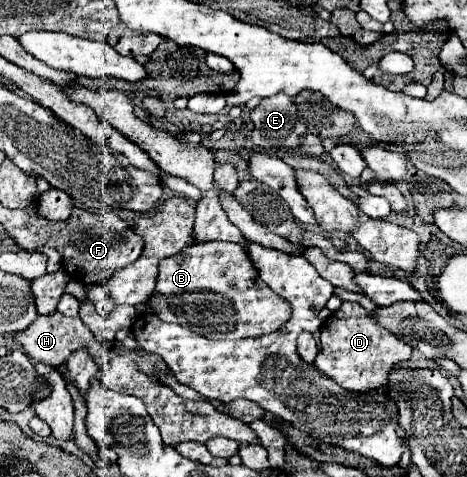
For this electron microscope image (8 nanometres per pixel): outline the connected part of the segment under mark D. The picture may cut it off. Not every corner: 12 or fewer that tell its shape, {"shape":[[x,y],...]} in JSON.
{"shape":[[357,302],[321,328],[315,366],[353,392],[387,384],[413,348]]}

